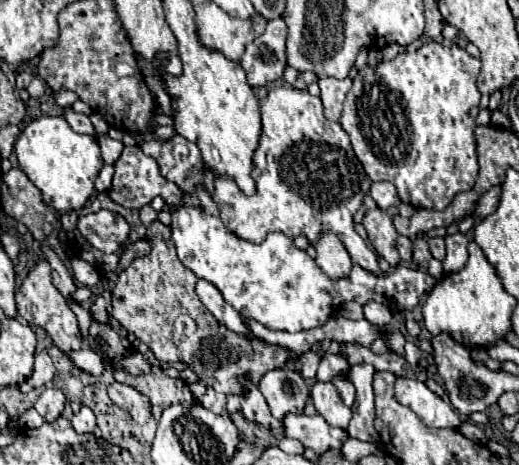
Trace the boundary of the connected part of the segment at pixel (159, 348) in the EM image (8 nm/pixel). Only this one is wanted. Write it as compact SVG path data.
M159 220L147 226L145 240L151 244L149 256L131 262L119 274L113 288L113 318L121 322L127 332L133 332L149 346L155 358L163 362L183 362L191 368L205 386L223 394L243 394L241 378L259 382L269 370L285 368L291 352L279 344L263 342L251 334L225 334L215 316L199 302L195 294L197 276L187 270L175 252L171 228Z

